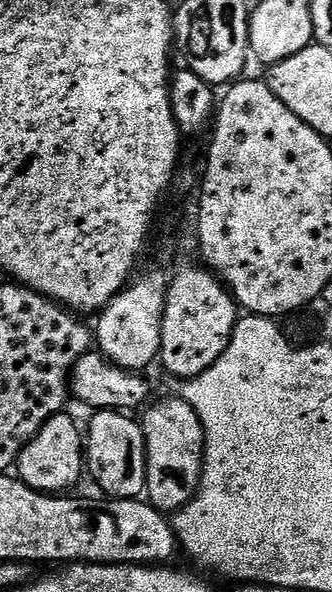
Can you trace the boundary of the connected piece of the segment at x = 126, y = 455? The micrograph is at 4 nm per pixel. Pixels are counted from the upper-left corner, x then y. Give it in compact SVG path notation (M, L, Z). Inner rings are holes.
M98 410L93 413L90 425L84 428L84 464L88 476L98 483L103 497L112 500L136 500L146 491L146 439L142 425L133 415L122 410Z

